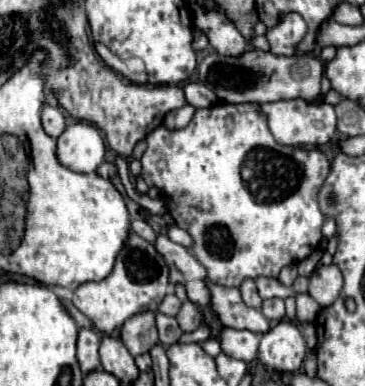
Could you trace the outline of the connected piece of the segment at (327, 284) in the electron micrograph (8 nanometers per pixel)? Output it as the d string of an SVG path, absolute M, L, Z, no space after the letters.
M319 265L309 277L309 295L319 303L321 309L329 307L343 287L343 275L337 265Z

